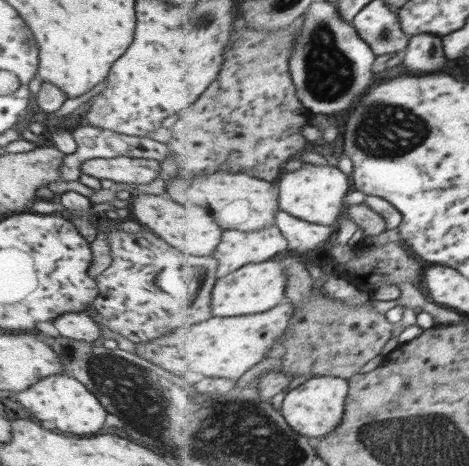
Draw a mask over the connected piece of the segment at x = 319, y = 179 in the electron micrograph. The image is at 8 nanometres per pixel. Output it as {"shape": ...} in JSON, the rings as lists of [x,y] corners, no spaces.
{"shape":[[[332,161],[327,165],[307,163],[300,169],[283,172],[276,183],[281,209],[291,216],[325,226],[335,225],[341,219],[341,213],[347,208],[343,204],[343,198],[351,192],[349,175],[345,171],[341,172]]]}

